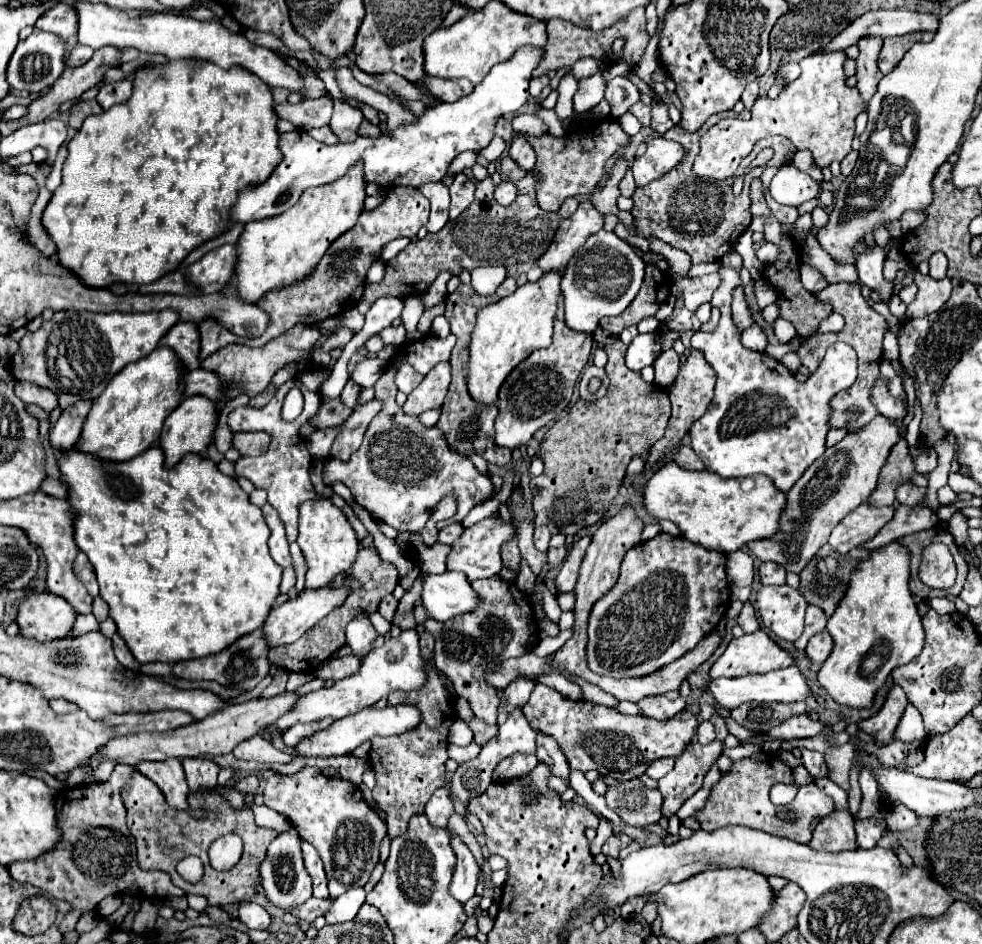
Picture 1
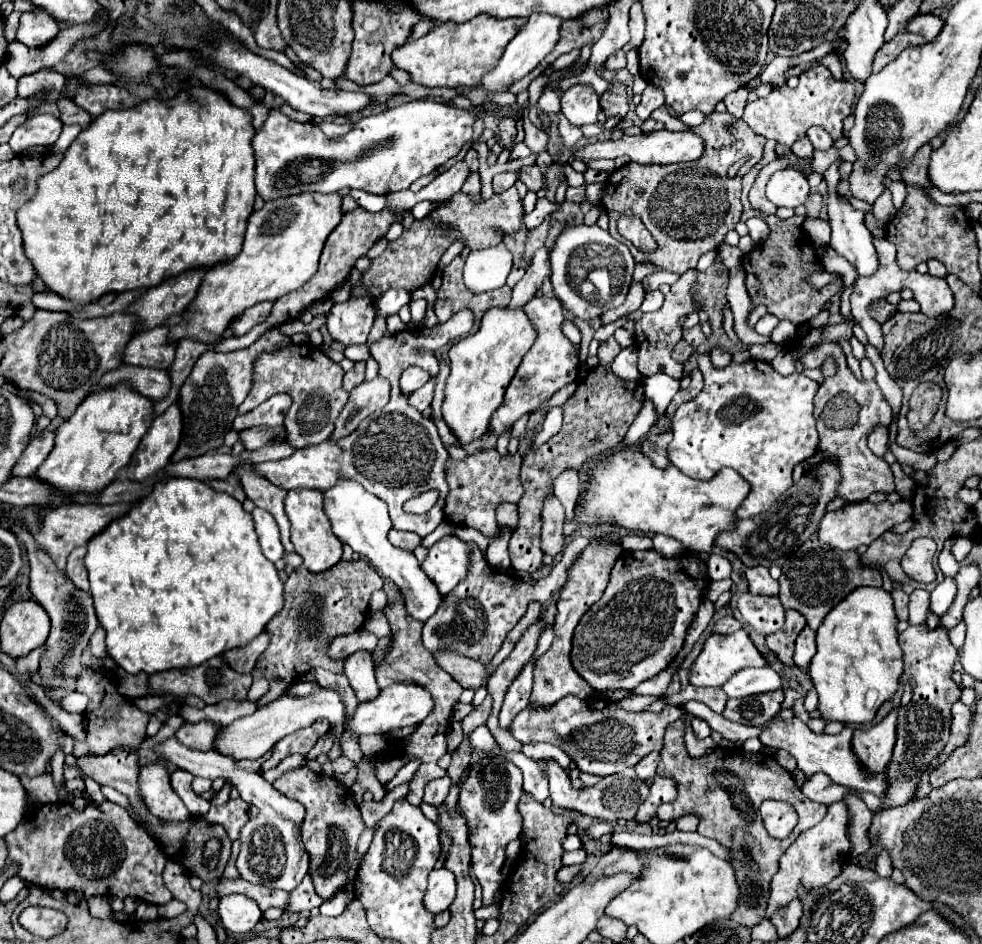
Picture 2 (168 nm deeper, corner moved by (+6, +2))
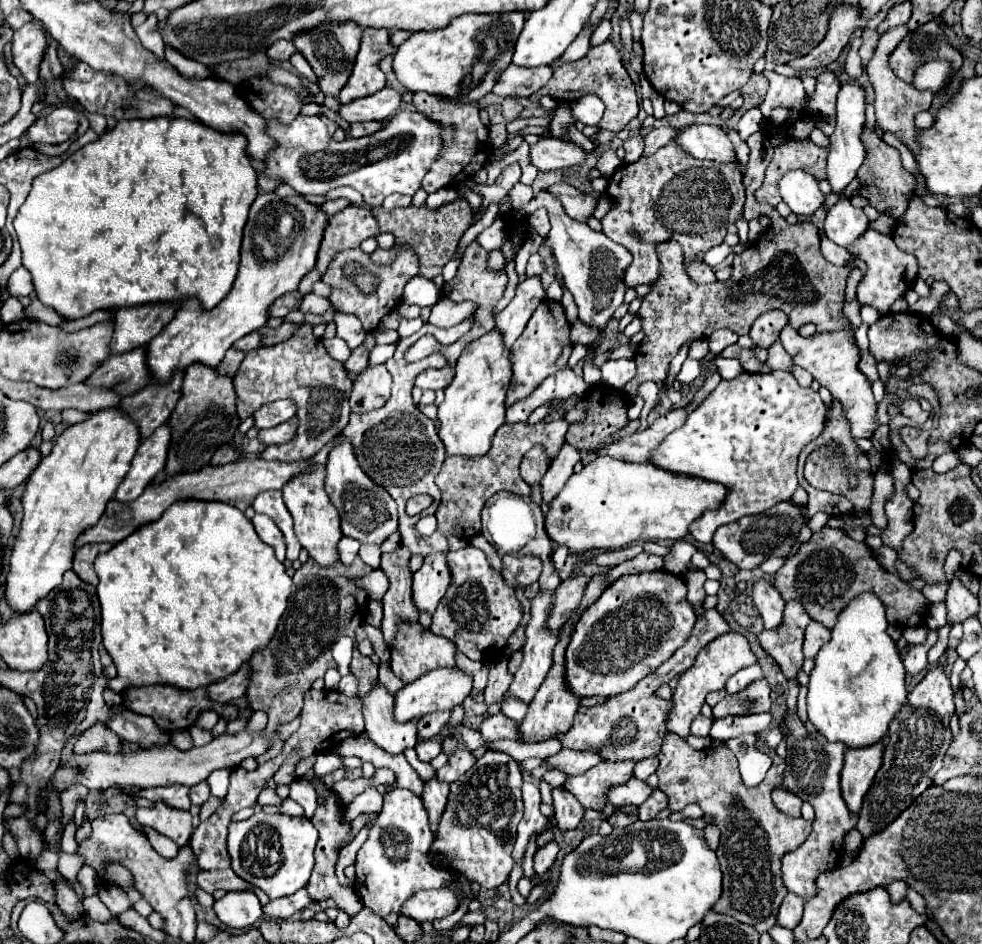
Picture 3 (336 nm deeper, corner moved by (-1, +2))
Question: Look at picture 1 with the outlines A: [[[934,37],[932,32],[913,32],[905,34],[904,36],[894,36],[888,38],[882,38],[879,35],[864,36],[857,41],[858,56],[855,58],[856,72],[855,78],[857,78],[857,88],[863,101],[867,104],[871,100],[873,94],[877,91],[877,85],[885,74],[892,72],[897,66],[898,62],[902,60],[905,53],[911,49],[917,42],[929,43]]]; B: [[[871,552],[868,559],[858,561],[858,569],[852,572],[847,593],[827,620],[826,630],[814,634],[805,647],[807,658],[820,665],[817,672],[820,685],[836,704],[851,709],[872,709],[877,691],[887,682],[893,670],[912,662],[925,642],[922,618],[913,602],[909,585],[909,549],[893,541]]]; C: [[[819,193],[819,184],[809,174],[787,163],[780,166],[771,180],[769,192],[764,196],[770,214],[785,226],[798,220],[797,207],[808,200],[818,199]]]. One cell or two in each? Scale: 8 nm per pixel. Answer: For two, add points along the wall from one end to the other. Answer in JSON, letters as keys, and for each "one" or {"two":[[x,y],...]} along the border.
{"A":{"two":[[884,39],[877,61],[877,67],[884,74]]},"B":{"two":[[826,630],[830,635],[832,648],[820,665]]},"C":{"two":[[769,192],[779,203],[796,207]]}}

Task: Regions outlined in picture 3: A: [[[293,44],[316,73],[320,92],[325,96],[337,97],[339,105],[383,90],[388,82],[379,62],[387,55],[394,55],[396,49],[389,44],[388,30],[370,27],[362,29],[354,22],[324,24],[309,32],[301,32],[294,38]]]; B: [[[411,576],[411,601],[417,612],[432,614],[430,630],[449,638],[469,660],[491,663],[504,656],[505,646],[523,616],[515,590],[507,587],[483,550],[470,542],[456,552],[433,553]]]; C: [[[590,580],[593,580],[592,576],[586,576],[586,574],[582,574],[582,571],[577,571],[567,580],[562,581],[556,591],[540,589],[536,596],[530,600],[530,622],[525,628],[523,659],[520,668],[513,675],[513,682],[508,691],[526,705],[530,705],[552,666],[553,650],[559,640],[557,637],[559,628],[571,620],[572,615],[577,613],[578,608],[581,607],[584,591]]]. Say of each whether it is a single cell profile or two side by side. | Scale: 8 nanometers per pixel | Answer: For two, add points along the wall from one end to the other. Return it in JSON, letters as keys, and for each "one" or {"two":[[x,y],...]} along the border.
{"A":{"two":[[363,29],[351,73],[337,96]]},"B":{"two":[[447,553],[445,560],[449,567],[449,583],[435,610],[431,613]]},"C":{"two":[[555,591],[552,609],[548,613],[547,626],[556,635]]}}

